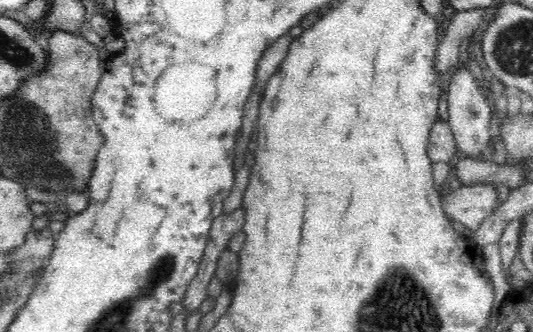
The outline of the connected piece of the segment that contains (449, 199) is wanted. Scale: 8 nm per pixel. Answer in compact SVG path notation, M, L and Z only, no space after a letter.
M494 183L460 186L443 199L443 210L449 219L464 225L473 235L496 210L497 202Z

